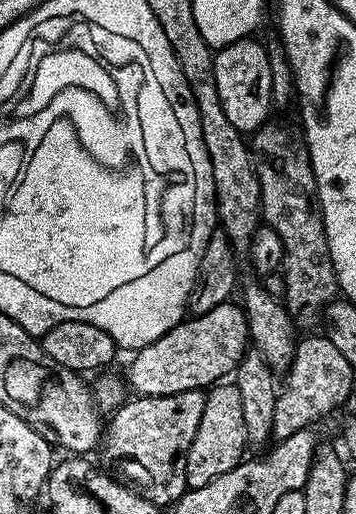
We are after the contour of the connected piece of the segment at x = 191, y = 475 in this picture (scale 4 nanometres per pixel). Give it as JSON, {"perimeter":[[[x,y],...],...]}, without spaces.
{"perimeter":[[[221,381],[205,394],[206,409],[202,409],[202,421],[198,421],[198,433],[194,433],[194,445],[186,461],[186,481],[189,488],[210,485],[214,477],[222,477],[245,458],[244,447],[248,443],[246,425],[242,421],[242,397],[235,382]]]}

